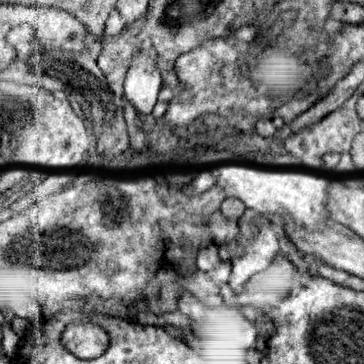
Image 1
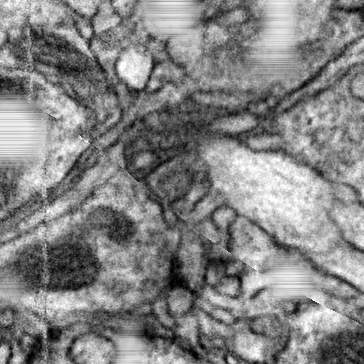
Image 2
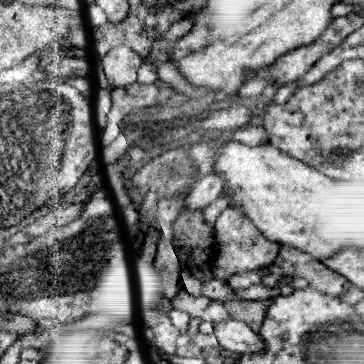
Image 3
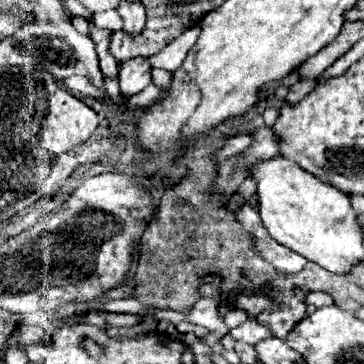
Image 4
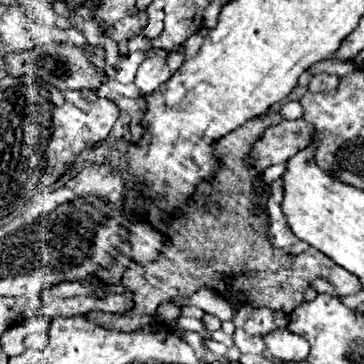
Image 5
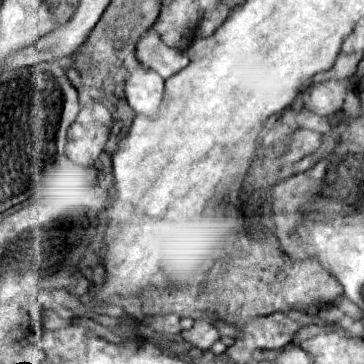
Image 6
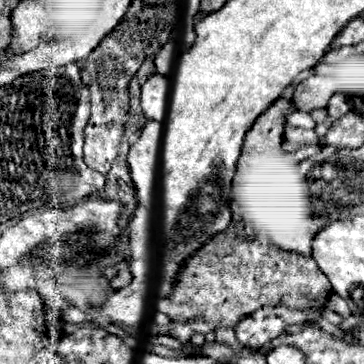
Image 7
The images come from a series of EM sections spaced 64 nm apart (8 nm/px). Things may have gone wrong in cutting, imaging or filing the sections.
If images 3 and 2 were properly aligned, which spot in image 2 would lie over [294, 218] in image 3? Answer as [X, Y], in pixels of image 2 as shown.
[300, 223]

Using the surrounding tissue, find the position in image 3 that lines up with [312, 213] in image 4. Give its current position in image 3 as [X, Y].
[308, 207]

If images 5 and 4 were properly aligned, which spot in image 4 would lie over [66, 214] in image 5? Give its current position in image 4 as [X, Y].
[69, 229]

